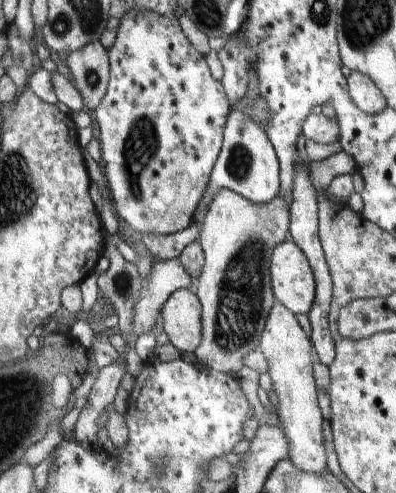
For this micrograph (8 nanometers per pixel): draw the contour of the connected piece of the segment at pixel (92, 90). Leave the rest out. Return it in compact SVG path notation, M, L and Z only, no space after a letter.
M100 41L89 43L66 57L68 74L74 78L74 87L80 93L86 110L95 110L107 90L109 82L108 49Z

